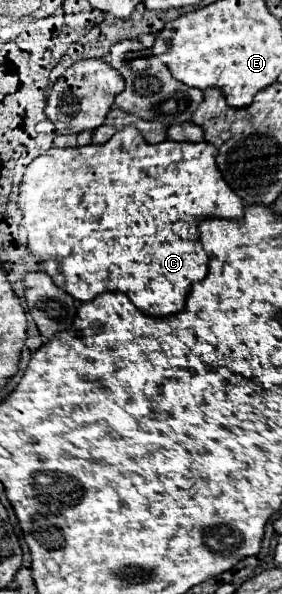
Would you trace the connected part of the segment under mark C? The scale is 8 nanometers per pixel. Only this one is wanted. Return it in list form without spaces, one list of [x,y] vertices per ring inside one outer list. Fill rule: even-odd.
[[[122,129],[118,131],[108,143],[104,145],[84,145],[84,147],[74,147],[74,149],[50,149],[44,155],[36,157],[24,171],[22,183],[20,183],[20,195],[18,195],[18,209],[22,211],[22,227],[28,233],[28,249],[34,255],[36,263],[42,265],[42,271],[50,275],[56,287],[64,289],[68,295],[74,299],[86,303],[92,301],[96,295],[106,293],[106,291],[120,291],[130,295],[130,301],[140,309],[144,315],[150,317],[166,317],[180,313],[186,305],[186,297],[190,293],[190,287],[196,281],[202,281],[208,273],[208,257],[202,251],[202,243],[198,239],[198,223],[208,217],[218,217],[218,219],[242,219],[244,215],[244,205],[234,191],[226,185],[222,179],[218,167],[216,167],[216,149],[214,145],[202,141],[202,143],[174,143],[174,141],[162,141],[158,145],[148,145],[138,129]]]

